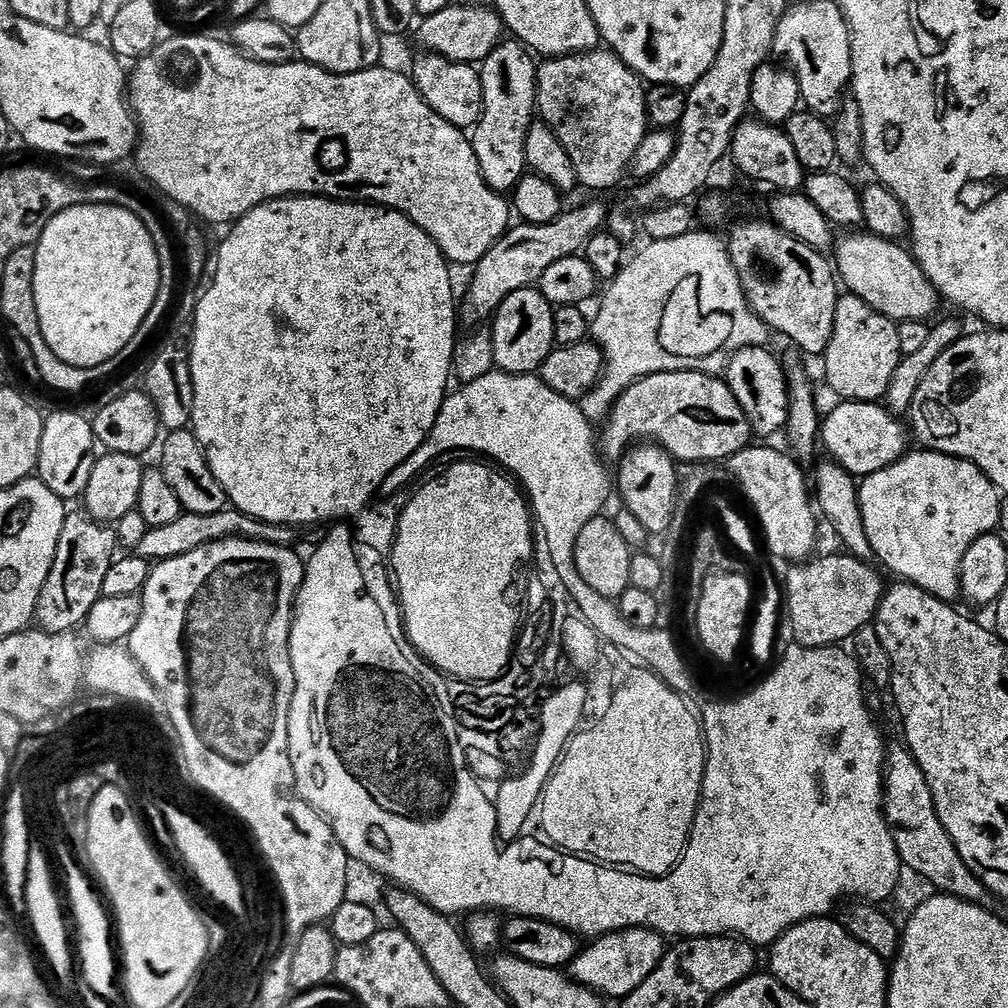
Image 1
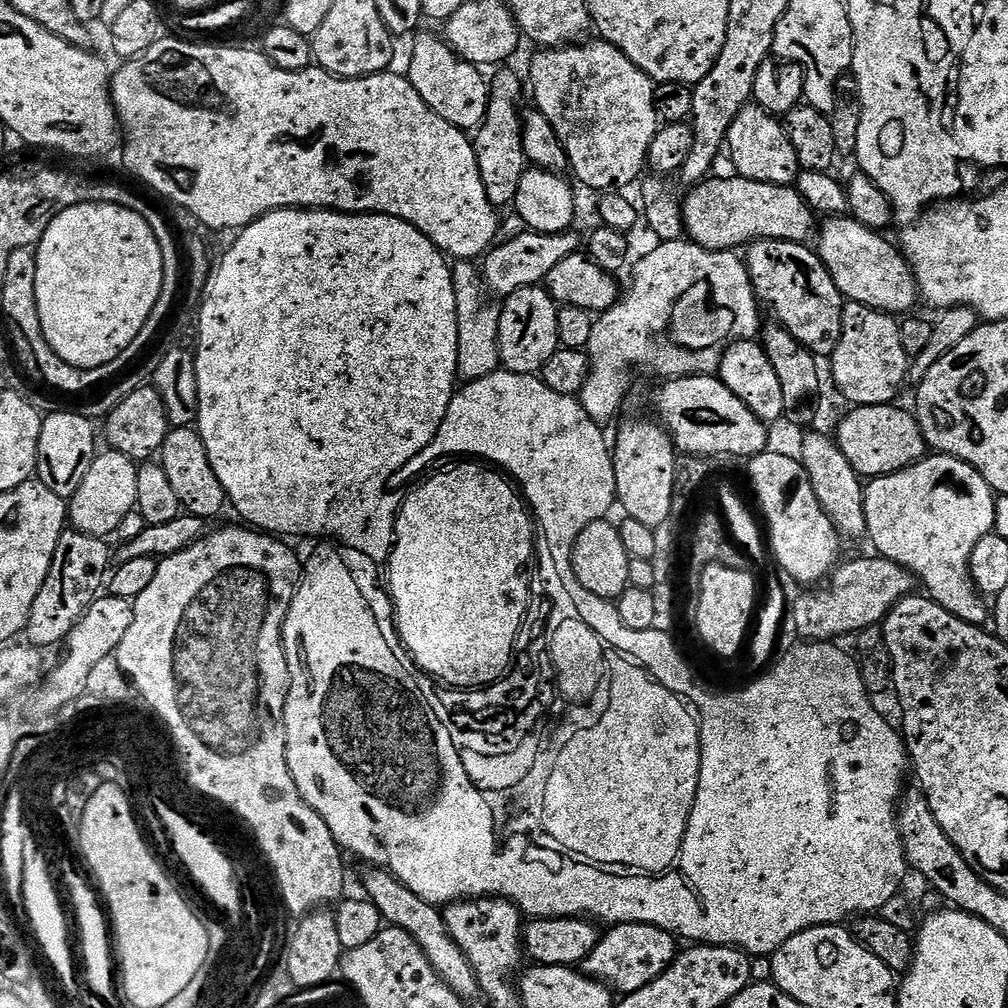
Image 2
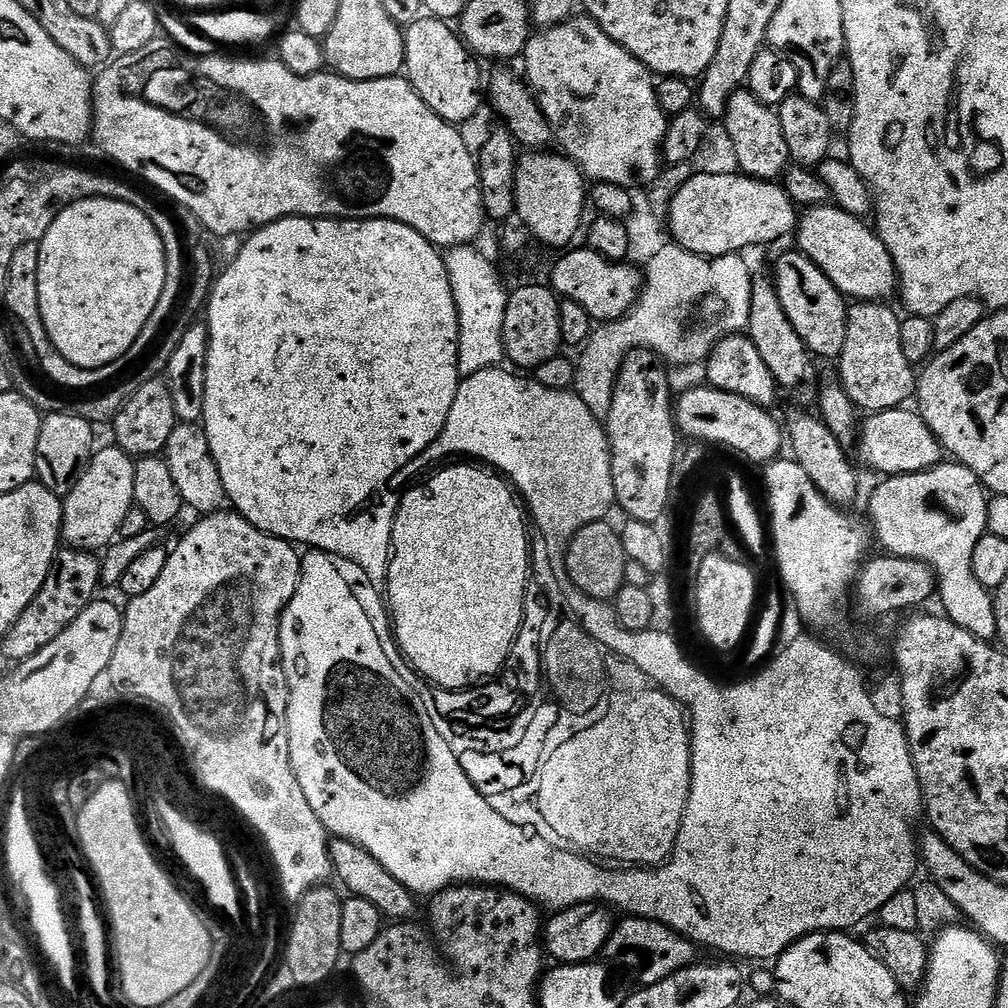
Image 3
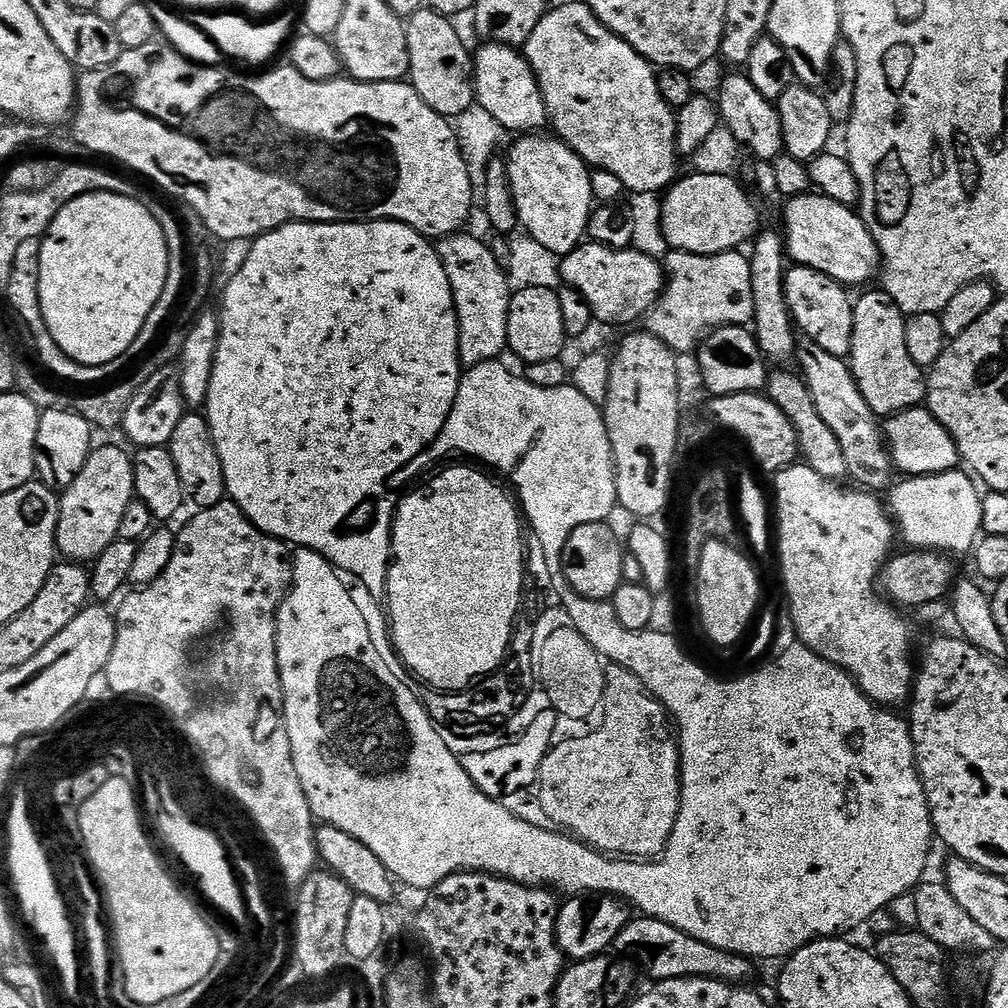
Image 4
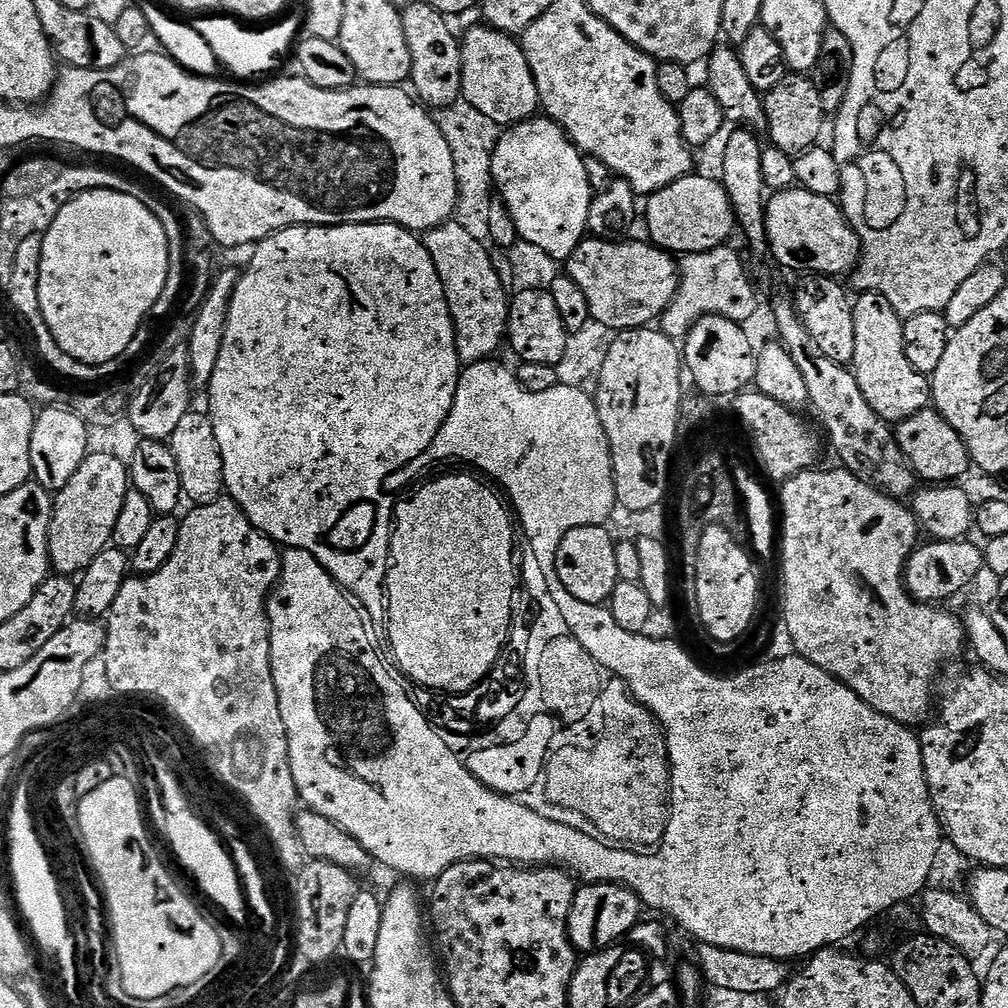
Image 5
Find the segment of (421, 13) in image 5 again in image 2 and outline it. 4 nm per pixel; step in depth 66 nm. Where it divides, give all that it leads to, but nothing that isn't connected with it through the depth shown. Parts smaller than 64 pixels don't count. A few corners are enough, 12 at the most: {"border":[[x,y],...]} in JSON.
{"border":[[439,35],[412,44],[406,75],[446,122],[476,130],[490,84]]}

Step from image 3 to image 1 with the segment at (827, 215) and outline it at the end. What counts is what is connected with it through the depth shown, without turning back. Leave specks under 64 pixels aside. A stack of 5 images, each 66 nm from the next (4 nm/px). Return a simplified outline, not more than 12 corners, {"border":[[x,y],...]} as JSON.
{"border":[[834,244],[845,289],[887,320],[931,321],[938,294],[907,247]]}

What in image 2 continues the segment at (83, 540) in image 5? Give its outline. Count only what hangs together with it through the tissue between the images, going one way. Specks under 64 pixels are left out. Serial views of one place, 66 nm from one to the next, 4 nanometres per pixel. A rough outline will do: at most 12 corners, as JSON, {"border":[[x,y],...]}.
{"border":[[101,451],[70,498],[75,531],[108,538],[136,508],[138,464]]}

